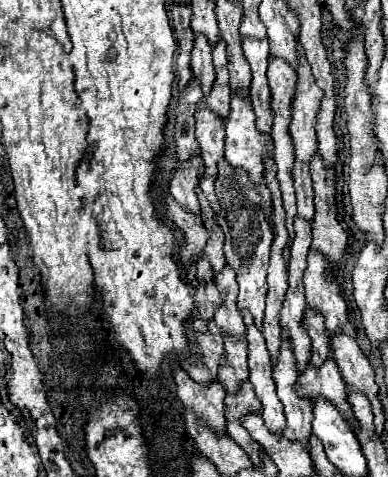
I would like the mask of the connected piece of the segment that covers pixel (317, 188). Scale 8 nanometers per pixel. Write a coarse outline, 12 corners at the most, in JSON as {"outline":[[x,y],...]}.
{"outline":[[313,154],[311,248],[337,266],[347,232],[337,222],[335,172]]}

